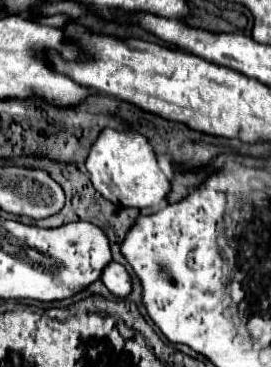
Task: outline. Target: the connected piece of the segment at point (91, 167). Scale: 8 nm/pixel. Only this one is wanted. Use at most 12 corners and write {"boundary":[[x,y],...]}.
{"boundary":[[106,128],[86,170],[118,206],[150,208],[172,192],[150,142]]}

